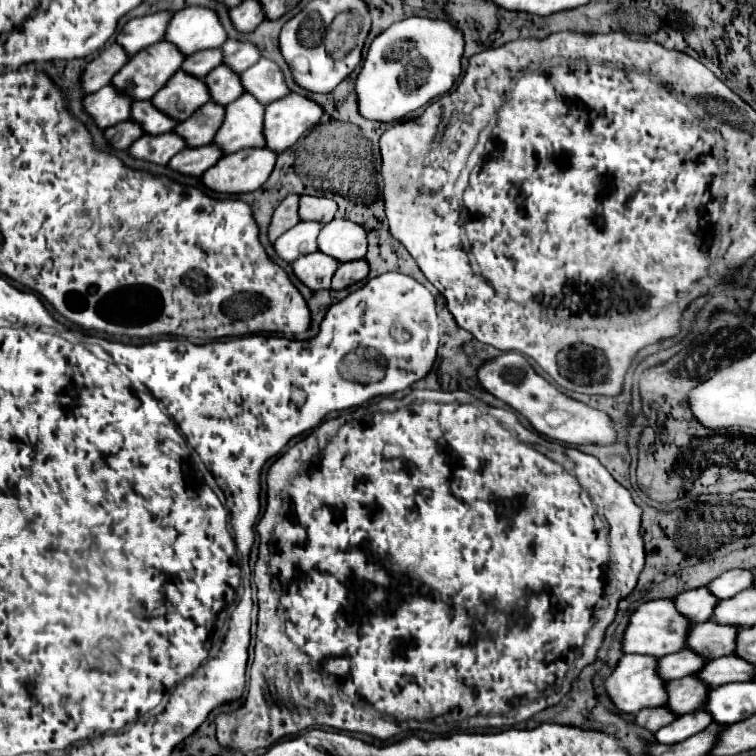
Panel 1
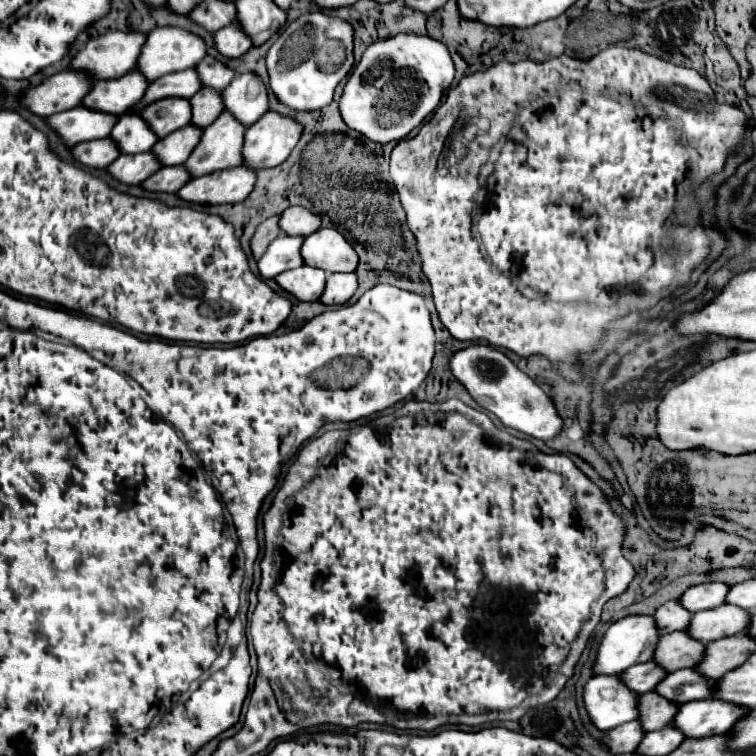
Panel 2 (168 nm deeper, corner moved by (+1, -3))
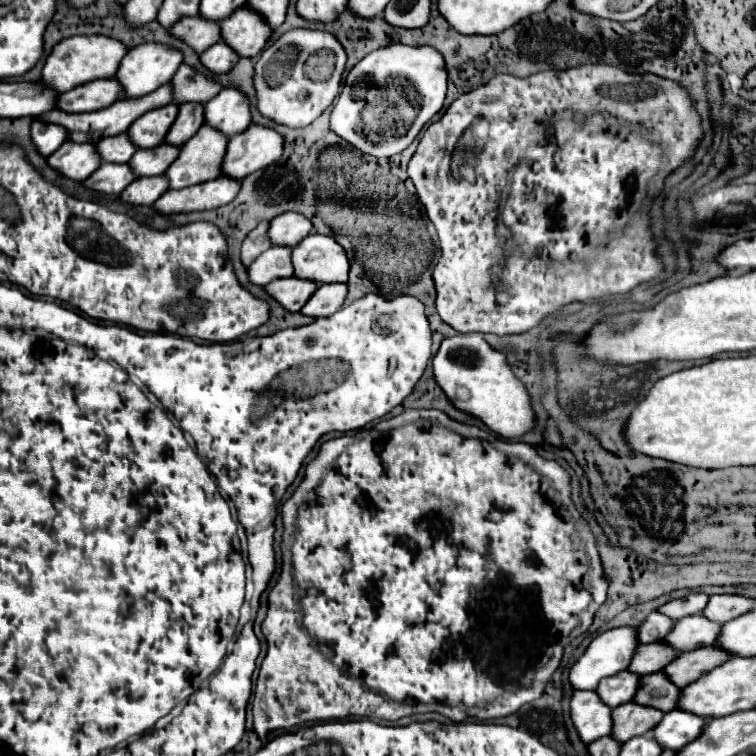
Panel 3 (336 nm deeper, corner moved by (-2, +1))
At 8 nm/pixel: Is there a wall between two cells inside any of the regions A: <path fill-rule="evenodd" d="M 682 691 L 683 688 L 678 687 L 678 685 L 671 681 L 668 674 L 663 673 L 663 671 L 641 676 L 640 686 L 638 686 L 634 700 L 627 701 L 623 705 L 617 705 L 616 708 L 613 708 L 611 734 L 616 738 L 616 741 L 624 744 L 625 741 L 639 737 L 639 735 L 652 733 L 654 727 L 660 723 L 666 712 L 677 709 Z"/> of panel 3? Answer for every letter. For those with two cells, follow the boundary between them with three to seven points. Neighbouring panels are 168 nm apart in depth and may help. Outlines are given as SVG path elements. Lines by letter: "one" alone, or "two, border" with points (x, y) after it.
A: two, border (635, 699), (637, 703), (657, 708), (664, 714)

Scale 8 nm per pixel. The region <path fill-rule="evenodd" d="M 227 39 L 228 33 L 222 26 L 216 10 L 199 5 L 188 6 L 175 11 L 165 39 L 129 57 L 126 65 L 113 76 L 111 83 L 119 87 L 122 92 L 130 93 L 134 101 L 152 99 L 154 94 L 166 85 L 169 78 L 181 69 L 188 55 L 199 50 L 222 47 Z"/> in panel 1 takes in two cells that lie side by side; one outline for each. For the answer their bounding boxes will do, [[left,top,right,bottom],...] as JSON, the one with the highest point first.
[[165,5,228,57],[111,39,186,101]]

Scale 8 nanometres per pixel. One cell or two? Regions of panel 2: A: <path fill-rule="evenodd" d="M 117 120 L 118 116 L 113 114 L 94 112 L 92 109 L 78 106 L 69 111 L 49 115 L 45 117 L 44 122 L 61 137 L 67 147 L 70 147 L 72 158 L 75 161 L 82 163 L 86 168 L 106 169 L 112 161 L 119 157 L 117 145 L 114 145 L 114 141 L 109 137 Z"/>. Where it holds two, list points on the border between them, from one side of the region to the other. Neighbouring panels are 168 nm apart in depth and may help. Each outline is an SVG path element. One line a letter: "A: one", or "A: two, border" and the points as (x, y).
A: two, border (108, 137), (84, 140), (70, 148)

